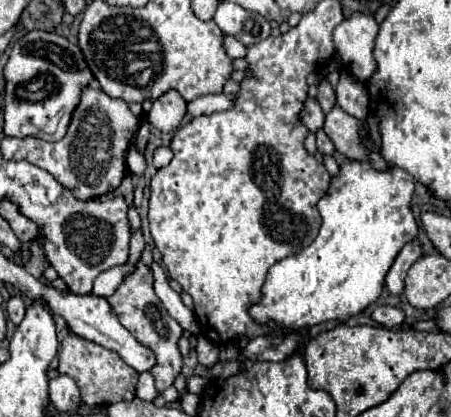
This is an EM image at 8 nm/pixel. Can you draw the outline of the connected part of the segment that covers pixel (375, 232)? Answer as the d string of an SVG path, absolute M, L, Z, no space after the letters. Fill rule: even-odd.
M346 160L340 166L340 174L332 178L328 194L318 202L322 228L316 240L300 254L288 256L268 270L260 300L248 310L252 320L264 326L274 322L280 326L280 332L298 332L328 320L346 322L360 314L366 306L374 304L380 298L386 272L390 270L400 248L406 242L412 242L418 234L418 224L410 210L412 194L414 178L406 170L392 168L388 172L378 172L370 166L370 162Z

